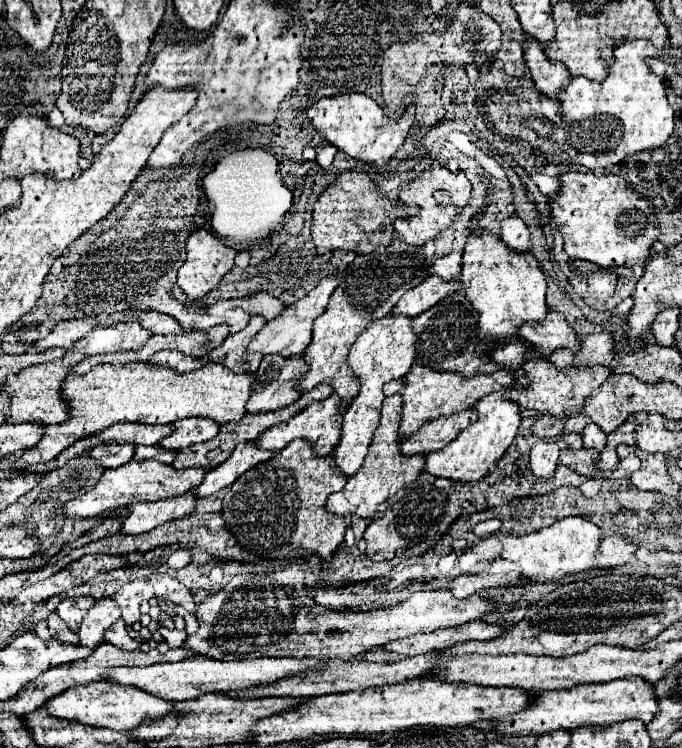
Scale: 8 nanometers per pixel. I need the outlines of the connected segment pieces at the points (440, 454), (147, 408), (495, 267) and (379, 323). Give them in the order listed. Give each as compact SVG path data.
M495 392L491 396L485 396L473 408L479 412L477 422L471 424L467 430L463 430L455 442L427 454L425 472L437 478L447 478L447 480L457 480L457 482L477 482L487 474L489 466L493 466L505 454L505 450L511 446L517 434L517 428L521 424L519 406L515 402L503 400L503 396Z
M99 364L91 368L85 376L67 374L63 380L61 396L67 402L67 420L55 426L47 426L37 446L29 448L19 456L11 468L23 470L27 466L49 462L57 458L63 448L89 436L91 432L99 432L117 422L141 422L141 424L171 424L181 418L211 418L219 424L239 422L247 414L247 400L251 394L251 386L255 382L255 374L231 374L221 364L207 364L195 372L175 376L175 372L167 372L167 368L151 368L151 364Z
M483 232L483 234L471 234L465 242L463 250L463 266L461 266L461 284L465 290L467 300L475 306L479 312L479 324L481 324L481 338L497 338L505 342L505 346L479 346L479 350L487 352L491 360L505 364L505 368L511 368L515 374L523 376L519 368L527 360L527 344L521 344L521 338L517 336L521 324L525 322L539 322L545 320L548 306L545 304L545 292L547 282L539 268L539 262L535 260L533 252L517 252L511 250L507 244L503 244L495 234Z
M389 314L385 318L371 322L359 334L357 342L353 344L353 348L349 352L349 364L351 364L353 372L357 374L357 378L361 380L361 392L349 406L347 414L343 416L341 440L333 450L337 468L345 476L353 476L361 468L361 464L367 456L367 448L373 440L373 432L379 426L379 418L381 418L381 406L383 406L383 398L385 398L383 384L405 376L415 360L415 332L413 332L411 320L413 318L409 318L409 316Z

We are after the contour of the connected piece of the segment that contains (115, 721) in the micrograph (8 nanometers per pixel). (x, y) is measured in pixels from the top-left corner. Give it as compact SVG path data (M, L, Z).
M101 680L101 682L83 684L83 686L71 686L65 692L47 700L43 708L47 710L49 716L59 720L79 722L93 728L111 728L119 732L129 732L131 728L137 728L147 716L151 718L165 716L171 704L167 704L167 700L165 702L159 700L157 696L147 696L147 692L139 692L139 688L127 688L121 684L105 684L105 680Z

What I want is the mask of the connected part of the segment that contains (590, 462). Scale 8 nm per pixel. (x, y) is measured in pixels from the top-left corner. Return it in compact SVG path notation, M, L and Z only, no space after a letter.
M565 448L565 450L561 452L559 462L565 464L567 468L575 470L575 472L581 474L581 476L587 476L587 478L601 478L599 468L595 466L597 456L599 456L599 452L595 452L595 450L587 450L587 448L569 450L569 448Z

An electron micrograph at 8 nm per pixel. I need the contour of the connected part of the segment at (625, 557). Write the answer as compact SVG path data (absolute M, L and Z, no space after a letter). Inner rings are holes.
M611 534L601 540L595 570L617 570L633 562L637 544L627 540L623 534Z

